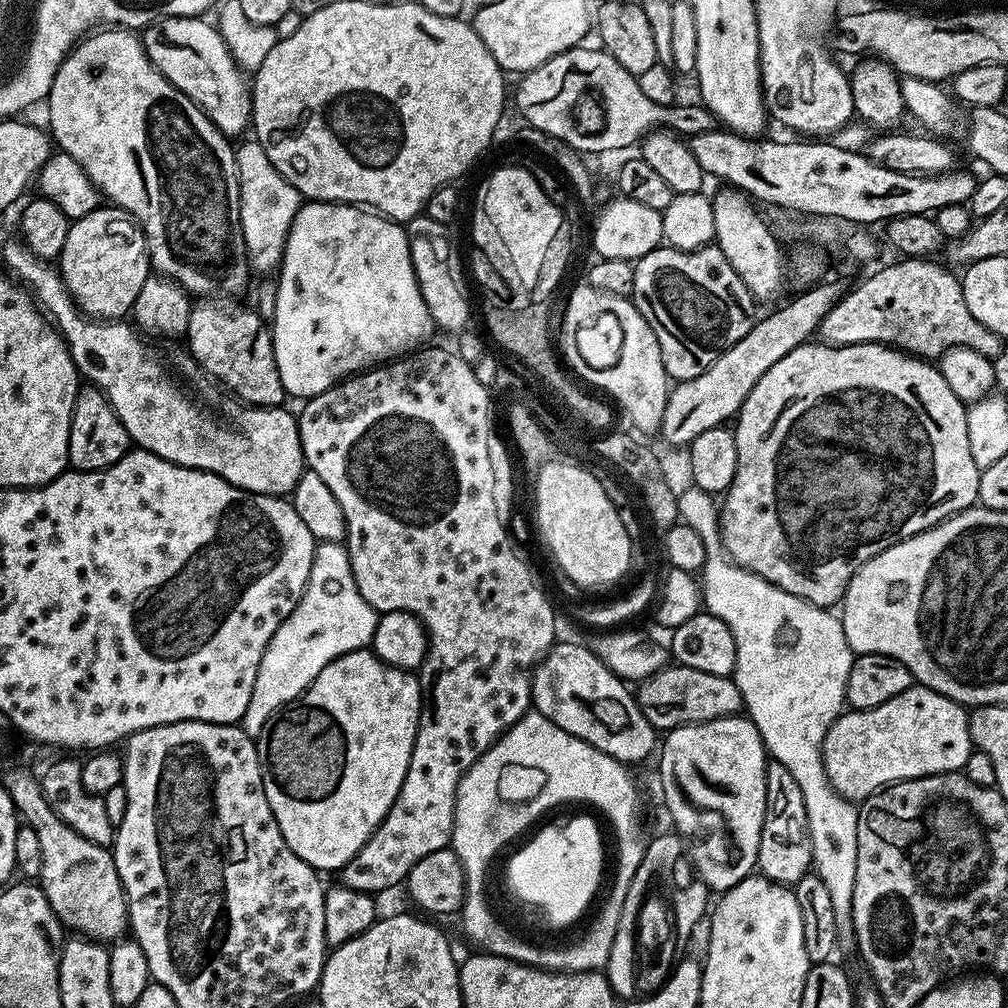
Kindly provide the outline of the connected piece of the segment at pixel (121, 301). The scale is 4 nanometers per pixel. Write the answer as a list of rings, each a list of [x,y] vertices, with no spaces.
[[[101,206],[86,214],[86,218],[69,223],[66,246],[62,246],[58,257],[58,271],[83,315],[97,320],[120,320],[131,313],[138,290],[142,290],[142,282],[150,274],[148,241],[139,224],[123,208]]]

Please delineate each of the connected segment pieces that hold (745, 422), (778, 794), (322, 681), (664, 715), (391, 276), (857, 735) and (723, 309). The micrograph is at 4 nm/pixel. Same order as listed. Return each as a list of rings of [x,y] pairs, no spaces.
[[[809,342],[790,350],[786,358],[778,358],[778,362],[774,362],[774,366],[770,366],[770,370],[758,378],[754,390],[750,390],[734,420],[738,470],[734,474],[734,482],[723,497],[720,513],[720,537],[724,549],[738,567],[758,574],[766,582],[786,590],[786,594],[794,594],[819,608],[831,609],[832,604],[839,605],[843,601],[848,583],[863,564],[870,562],[870,558],[914,534],[922,534],[922,530],[933,528],[946,517],[977,503],[982,469],[974,466],[974,458],[970,458],[968,408],[954,394],[954,390],[950,390],[939,367],[932,365],[931,368],[928,364],[931,363],[927,359],[882,344]]]
[[[772,762],[766,770],[766,814],[762,822],[762,834],[756,859],[759,875],[779,884],[794,886],[813,867],[812,843],[808,833],[806,802],[802,802],[802,790],[794,782],[786,766]]]
[[[359,648],[334,658],[334,662],[330,662],[330,666],[326,666],[326,670],[322,670],[322,674],[318,674],[318,678],[314,678],[312,685],[297,700],[291,700],[285,708],[281,708],[275,716],[268,719],[259,736],[255,737],[262,770],[262,786],[266,790],[266,802],[270,802],[270,810],[278,822],[278,830],[282,834],[286,846],[290,846],[290,850],[294,850],[294,854],[298,858],[302,858],[302,862],[306,862],[320,874],[325,874],[324,872],[339,873],[348,865],[350,858],[354,858],[354,854],[358,854],[358,850],[362,850],[362,846],[366,846],[366,842],[376,833],[377,826],[386,818],[390,806],[394,806],[394,802],[402,790],[406,770],[410,766],[410,754],[414,750],[419,721],[419,675],[407,668],[395,668],[382,662],[377,658],[376,653],[368,648]]]
[[[685,664],[669,666],[639,681],[634,695],[640,703],[642,714],[657,730],[671,730],[684,724],[735,716],[744,708],[744,699],[732,676],[706,674],[702,670],[687,668]]]
[[[313,200],[301,203],[298,214],[290,226],[290,234],[286,238],[284,258],[278,269],[277,310],[270,323],[272,333],[272,349],[278,366],[278,374],[282,378],[282,386],[289,397],[300,396],[307,398],[322,394],[341,380],[359,374],[369,368],[377,367],[385,362],[403,358],[427,345],[434,333],[432,315],[422,298],[422,290],[416,281],[414,266],[410,258],[407,231],[397,221],[389,220],[387,216],[377,214],[372,210],[365,210],[355,204],[328,204],[324,200]]]
[[[923,686],[902,690],[902,694],[890,698],[890,702],[882,702],[882,706],[845,711],[836,717],[834,723],[828,725],[824,744],[820,748],[824,755],[828,781],[845,800],[863,802],[880,789],[900,780],[959,772],[966,766],[966,758],[970,758],[974,750],[968,725],[969,715],[969,709],[965,705]]]
[[[661,246],[642,259],[635,261],[634,286],[630,297],[636,309],[646,318],[658,346],[662,350],[662,362],[666,374],[676,382],[698,378],[730,346],[734,346],[746,334],[754,323],[752,291],[744,285],[742,278],[726,262],[726,254],[715,246],[695,248],[692,252],[683,252],[681,248]]]

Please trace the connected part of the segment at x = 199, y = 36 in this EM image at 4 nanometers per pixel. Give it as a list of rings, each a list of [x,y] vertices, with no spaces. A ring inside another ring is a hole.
[[[166,16],[149,23],[142,32],[144,53],[178,91],[184,92],[214,122],[219,132],[229,138],[243,137],[252,123],[252,94],[249,81],[236,59],[230,54],[226,42],[220,37],[219,27],[210,25],[200,16]]]

